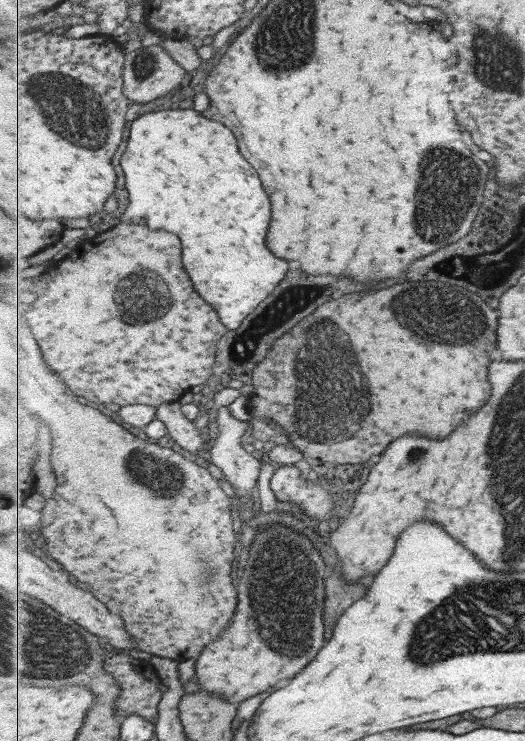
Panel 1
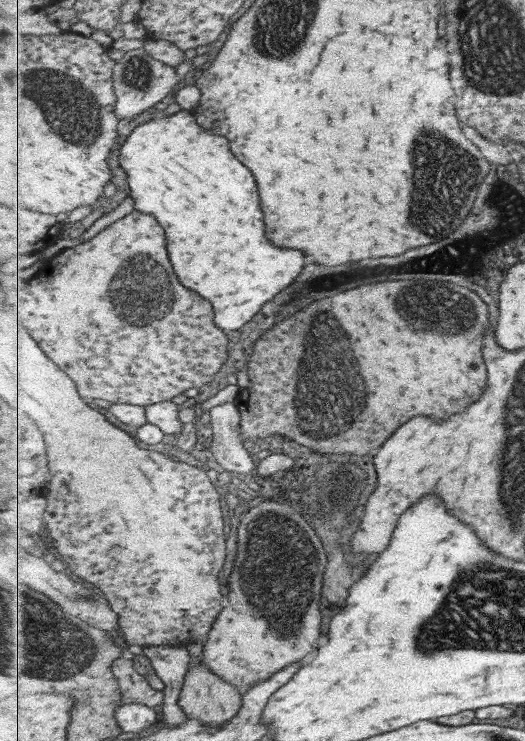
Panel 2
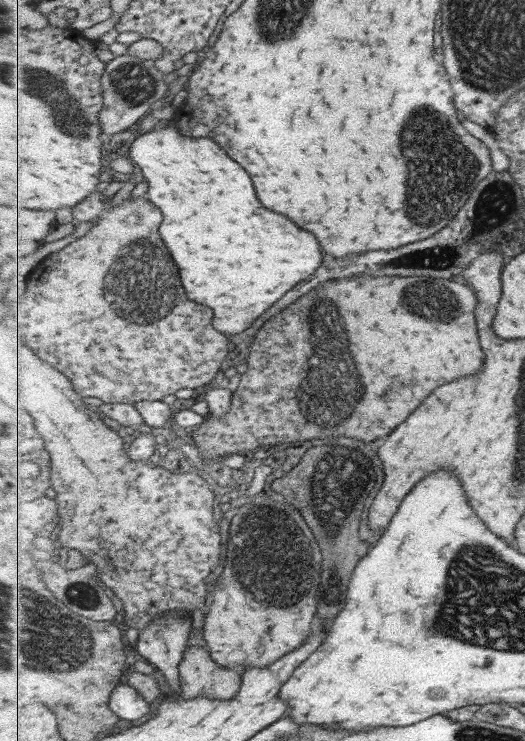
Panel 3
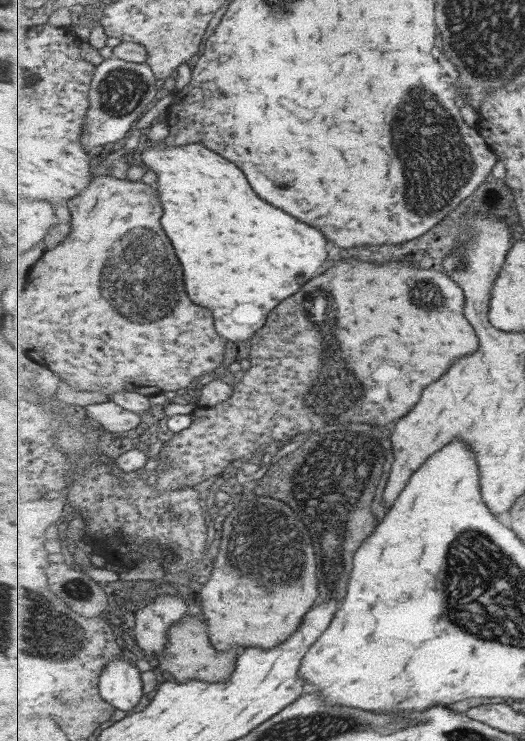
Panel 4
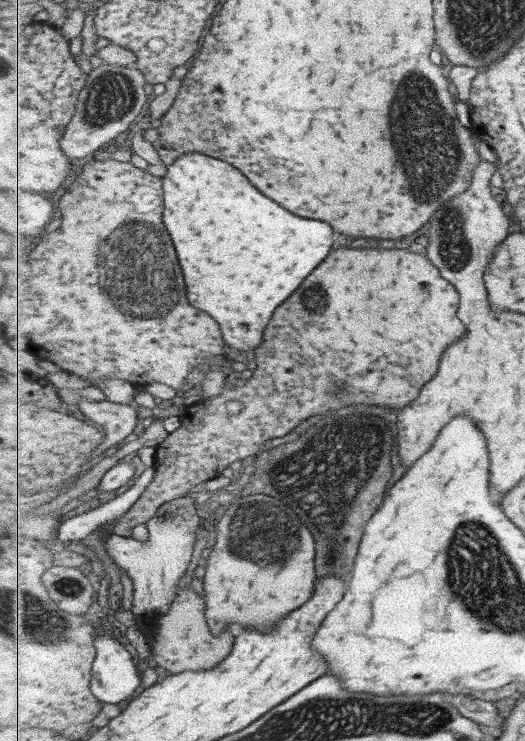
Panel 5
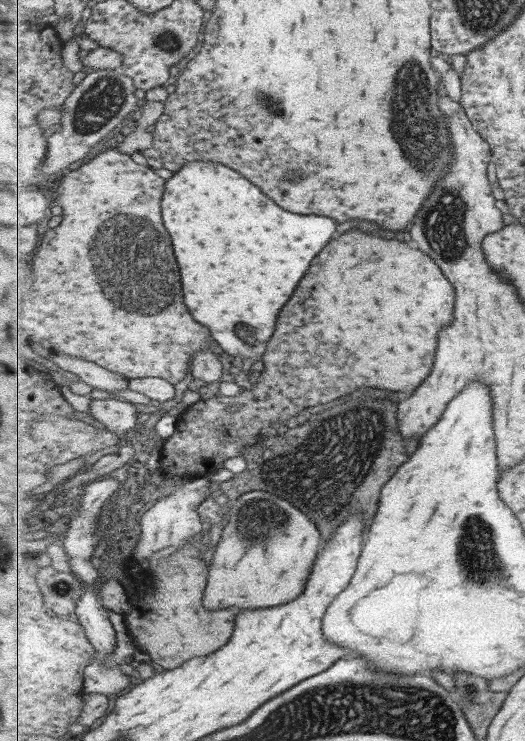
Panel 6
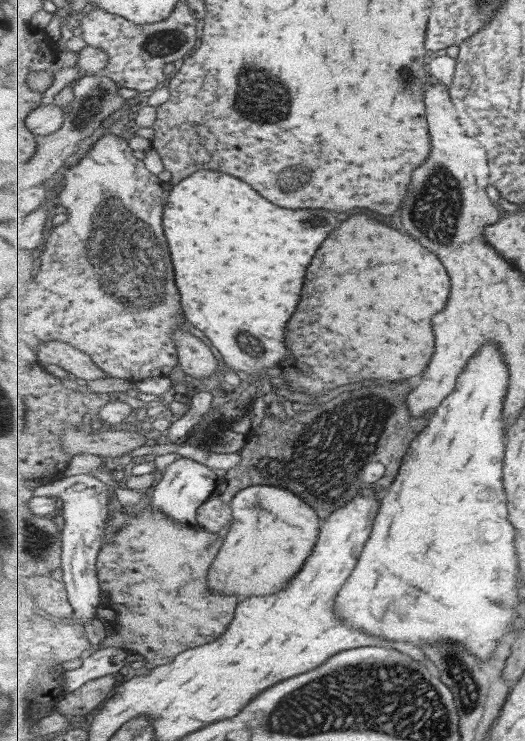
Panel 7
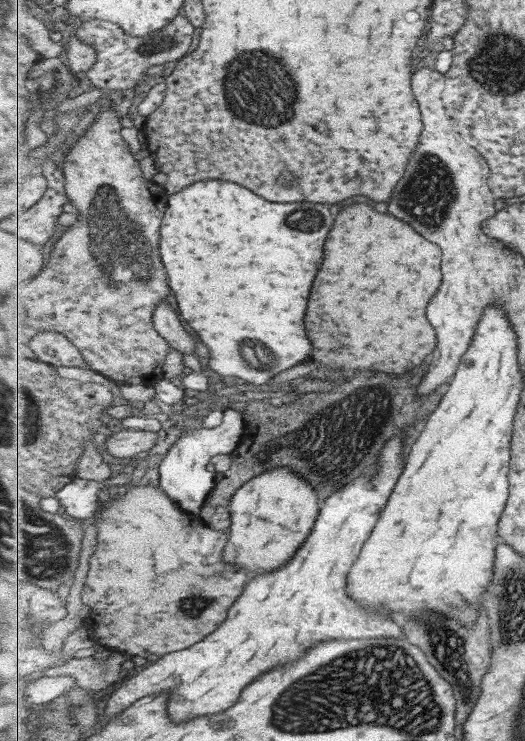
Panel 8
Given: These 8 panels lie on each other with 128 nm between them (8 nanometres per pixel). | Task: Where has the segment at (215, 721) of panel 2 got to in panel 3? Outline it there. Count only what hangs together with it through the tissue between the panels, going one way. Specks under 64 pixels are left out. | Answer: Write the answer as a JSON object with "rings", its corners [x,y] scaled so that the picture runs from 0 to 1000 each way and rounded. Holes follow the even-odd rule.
{"rings":[[[364,872],[352,877],[352,888],[341,896],[345,918],[345,939],[352,945],[364,942],[410,942],[410,945],[444,945],[463,918],[455,904],[423,901],[402,891],[402,880],[379,872]]]}

